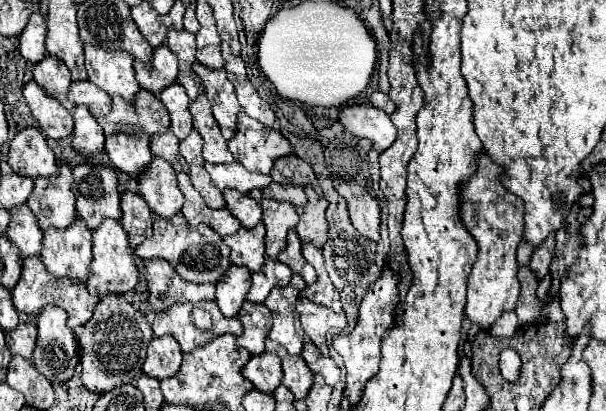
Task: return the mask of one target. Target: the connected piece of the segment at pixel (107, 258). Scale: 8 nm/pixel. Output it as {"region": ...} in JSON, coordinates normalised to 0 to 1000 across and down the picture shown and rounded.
{"region":[[[173,530],[170,545],[153,564],[153,637],[150,637],[150,672],[144,681],[144,706],[163,715],[167,725],[177,710],[213,710],[229,686],[229,657],[223,647],[223,628],[216,618],[213,574],[193,535]]]}

